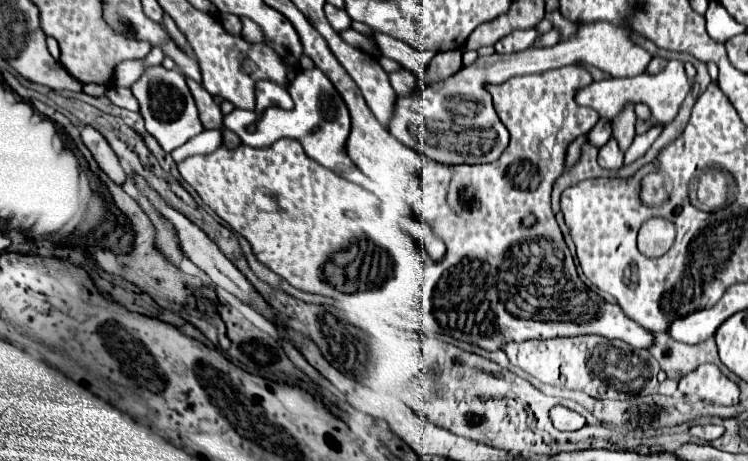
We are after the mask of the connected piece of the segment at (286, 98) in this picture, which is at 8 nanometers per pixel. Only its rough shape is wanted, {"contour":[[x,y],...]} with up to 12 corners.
{"contour":[[271,81],[256,83],[256,111],[269,105],[293,107],[285,87]]}

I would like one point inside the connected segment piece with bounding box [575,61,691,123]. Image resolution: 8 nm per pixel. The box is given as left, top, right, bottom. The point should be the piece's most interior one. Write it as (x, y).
(663, 94)

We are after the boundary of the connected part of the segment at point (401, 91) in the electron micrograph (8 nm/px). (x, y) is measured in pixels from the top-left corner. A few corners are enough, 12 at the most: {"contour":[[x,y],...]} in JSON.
{"contour":[[413,71],[389,73],[391,87],[399,97],[411,95],[421,85]]}

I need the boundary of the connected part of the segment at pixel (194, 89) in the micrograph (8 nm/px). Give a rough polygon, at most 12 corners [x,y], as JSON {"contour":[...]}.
{"contour":[[187,79],[205,129],[221,125],[223,113],[203,85]]}

